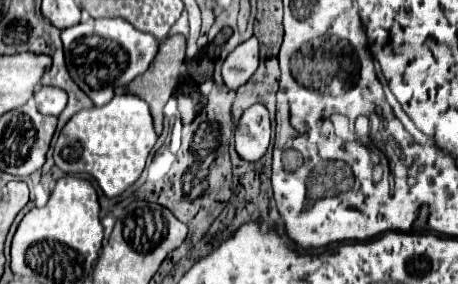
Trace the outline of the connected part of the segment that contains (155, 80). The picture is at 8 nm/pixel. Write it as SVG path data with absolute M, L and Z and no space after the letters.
M182 34L164 38L150 68L126 86L128 94L134 94L144 102L148 102L154 118L154 128L158 134L162 132L164 104L168 102L178 84L180 66L184 62L184 50L186 50L186 38Z

